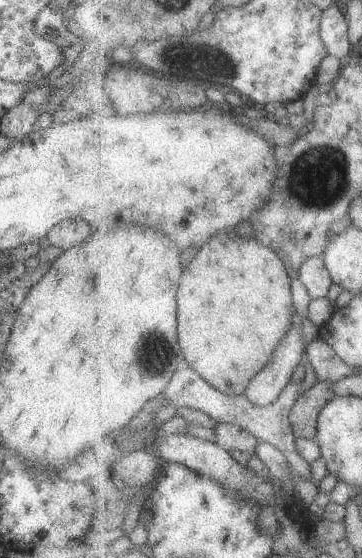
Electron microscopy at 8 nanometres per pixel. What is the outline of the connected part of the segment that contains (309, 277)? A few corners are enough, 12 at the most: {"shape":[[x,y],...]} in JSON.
{"shape":[[324,257],[304,264],[300,280],[312,299],[329,296],[334,276]]}

